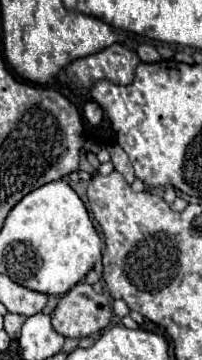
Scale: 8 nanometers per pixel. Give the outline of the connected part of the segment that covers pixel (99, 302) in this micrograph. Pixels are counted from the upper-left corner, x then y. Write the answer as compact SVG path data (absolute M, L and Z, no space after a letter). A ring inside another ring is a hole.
M81 281L59 299L51 313L51 325L63 337L83 339L103 331L111 317L111 301L103 293L95 293L89 283Z

